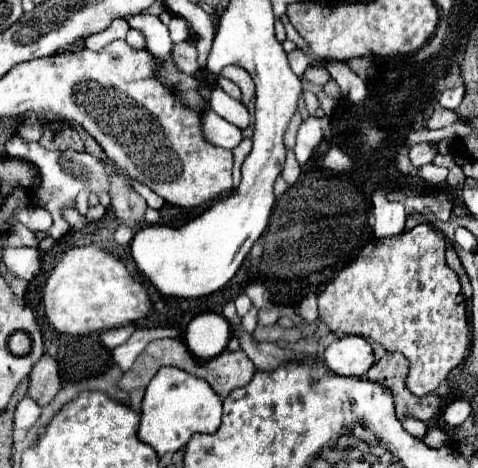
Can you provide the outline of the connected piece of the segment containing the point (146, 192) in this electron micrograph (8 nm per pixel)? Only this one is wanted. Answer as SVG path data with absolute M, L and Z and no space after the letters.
M132 180L132 182L134 182L134 190L138 190L138 194L146 200L146 204L148 204L150 208L154 208L154 210L160 210L160 208L162 208L164 200L162 200L158 194L154 194L150 188L142 186L142 184L140 184L140 182L136 182L136 180Z

